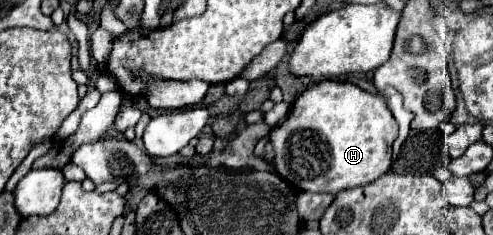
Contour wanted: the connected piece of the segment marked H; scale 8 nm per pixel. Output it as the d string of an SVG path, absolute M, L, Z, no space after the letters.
M324 80L310 86L296 98L288 118L270 132L270 144L274 148L274 168L286 182L306 192L338 194L340 190L374 182L388 172L392 164L392 142L396 136L396 120L386 104L384 94L370 94L350 82Z

